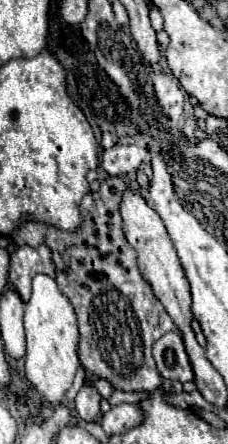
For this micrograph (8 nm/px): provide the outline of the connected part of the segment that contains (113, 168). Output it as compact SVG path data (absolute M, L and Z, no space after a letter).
M115 144L109 150L103 150L101 154L101 166L107 174L119 176L119 174L129 174L135 172L141 162L150 158L146 147L136 145Z

